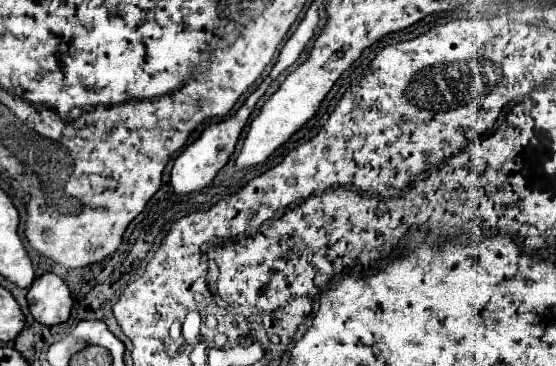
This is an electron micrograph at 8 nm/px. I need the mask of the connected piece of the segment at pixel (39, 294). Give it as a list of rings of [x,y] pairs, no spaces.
[[[45,273],[29,287],[27,303],[37,323],[59,325],[69,319],[73,299],[61,277],[55,273]]]

